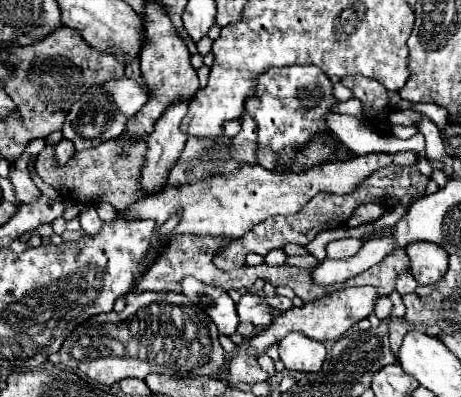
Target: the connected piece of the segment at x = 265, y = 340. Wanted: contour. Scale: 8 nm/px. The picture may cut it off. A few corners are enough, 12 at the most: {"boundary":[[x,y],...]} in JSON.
{"boundary":[[350,287],[278,315],[248,341],[260,357],[288,333],[340,339],[378,295]]}

